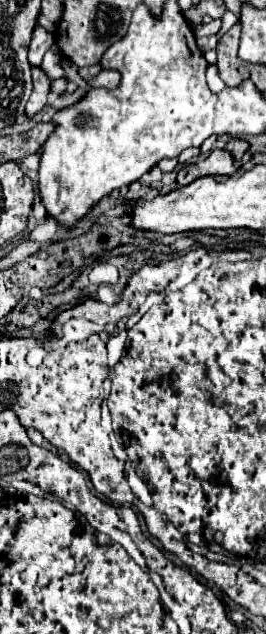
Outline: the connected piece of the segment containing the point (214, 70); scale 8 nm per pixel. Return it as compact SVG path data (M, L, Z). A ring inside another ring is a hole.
M210 64L208 66L208 86L214 86L214 92L220 92L226 84L222 82L220 74L218 74L218 66L216 64Z

